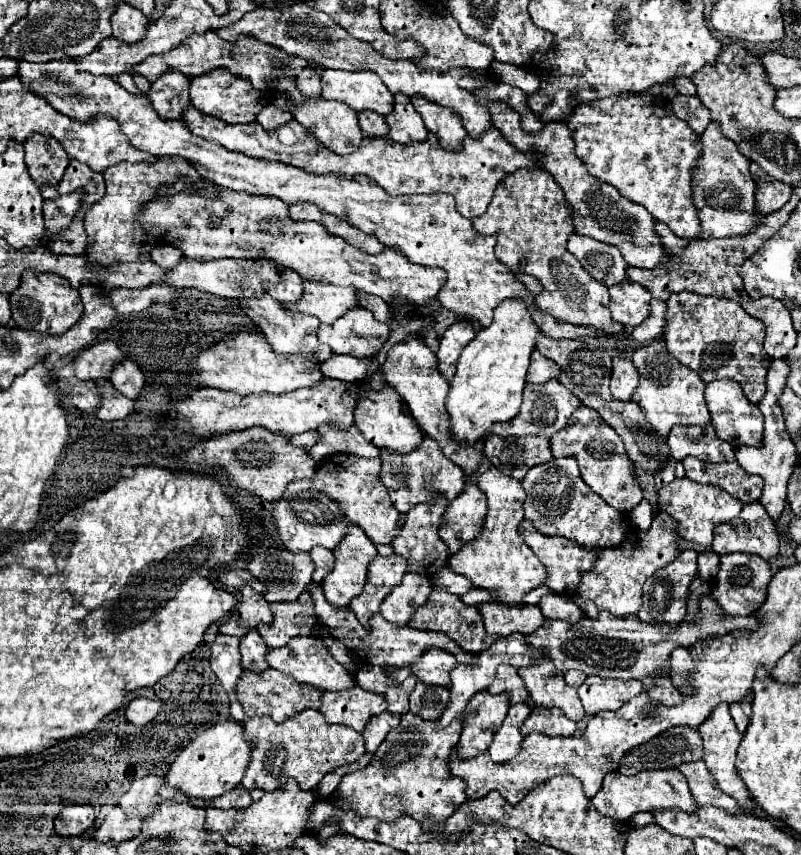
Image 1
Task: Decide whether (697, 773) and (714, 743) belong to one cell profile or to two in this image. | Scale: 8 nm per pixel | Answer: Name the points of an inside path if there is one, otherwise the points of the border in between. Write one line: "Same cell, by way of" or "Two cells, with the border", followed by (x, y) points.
Two cells, with the border (703, 761), (708, 771), (718, 782), (720, 789), (730, 795), (730, 797), (737, 799), (746, 813)

